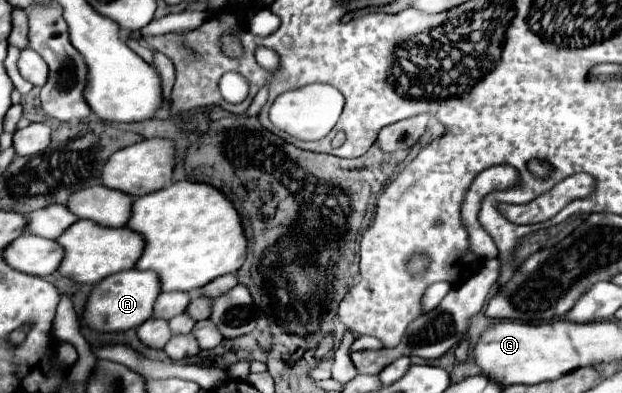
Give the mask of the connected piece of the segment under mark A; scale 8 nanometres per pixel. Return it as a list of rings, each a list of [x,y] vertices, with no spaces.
[[[128,269],[108,275],[90,291],[82,313],[82,325],[98,333],[120,333],[138,327],[140,323],[152,317],[152,305],[158,293],[160,293],[160,283],[154,271]]]

